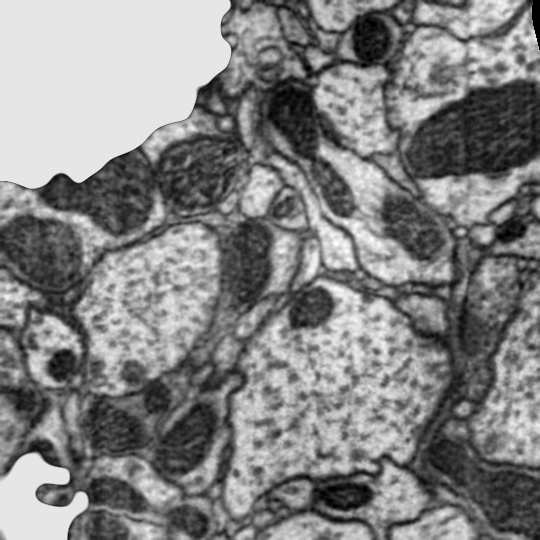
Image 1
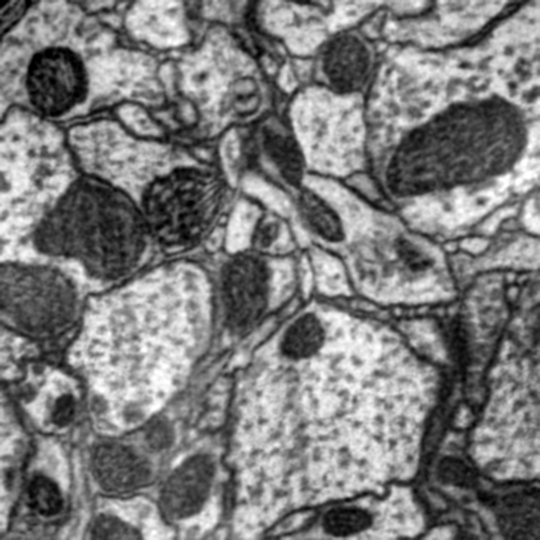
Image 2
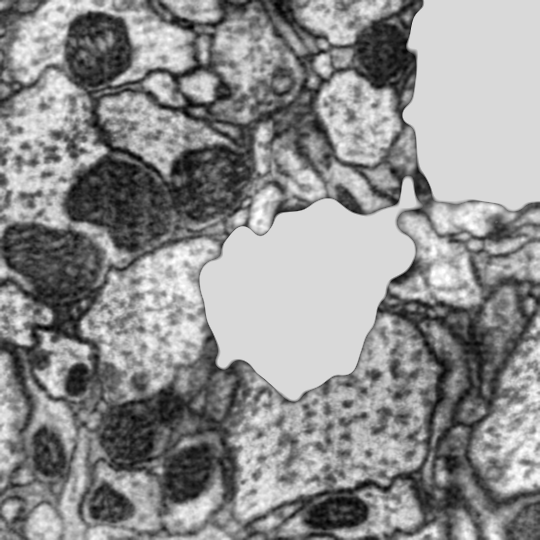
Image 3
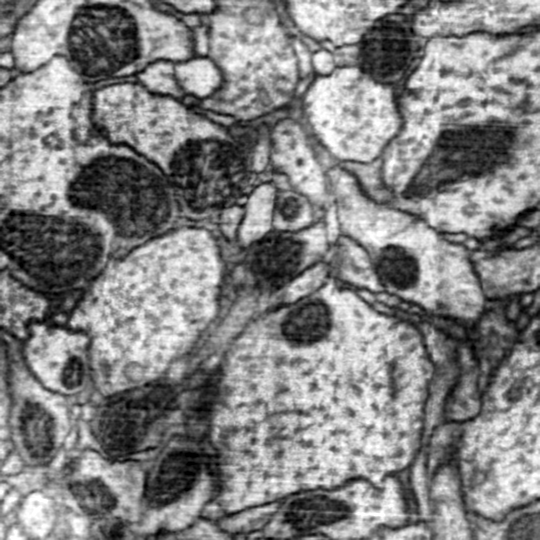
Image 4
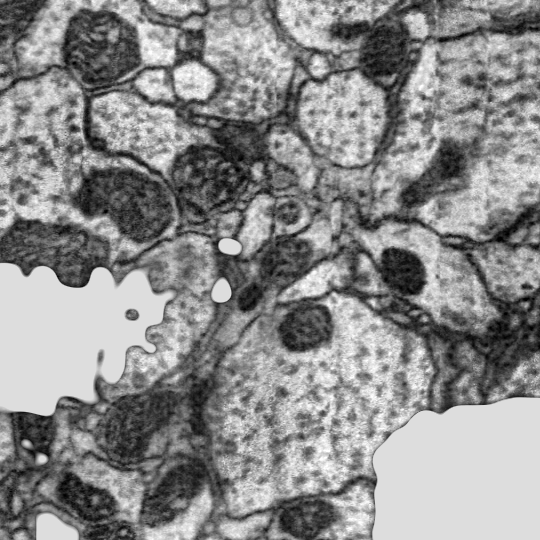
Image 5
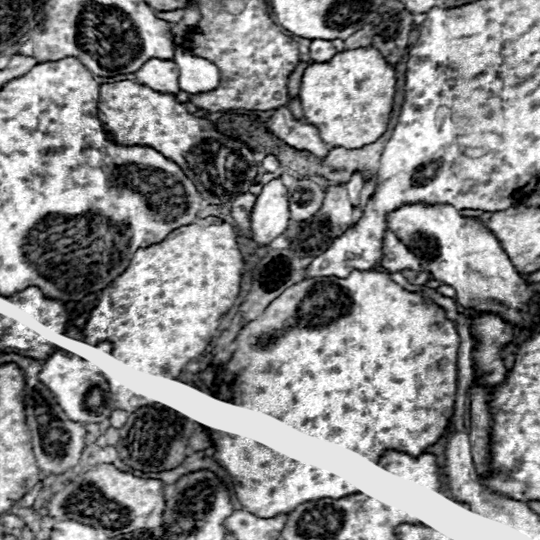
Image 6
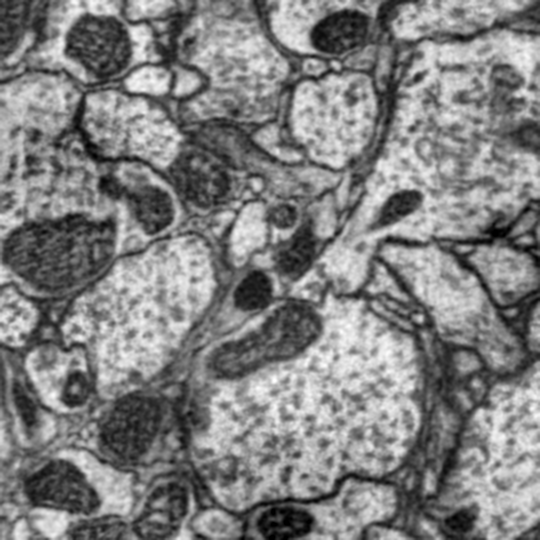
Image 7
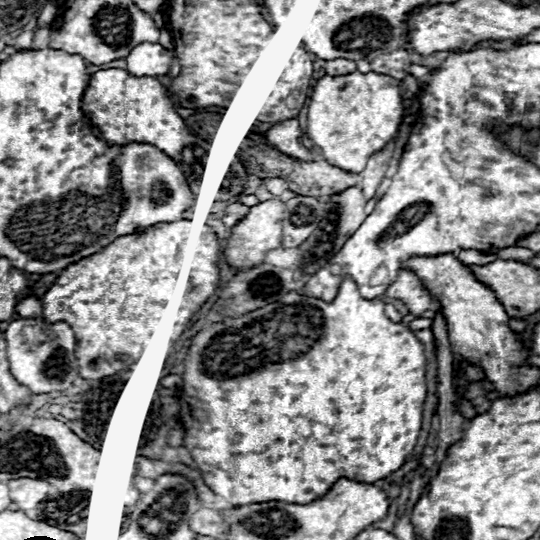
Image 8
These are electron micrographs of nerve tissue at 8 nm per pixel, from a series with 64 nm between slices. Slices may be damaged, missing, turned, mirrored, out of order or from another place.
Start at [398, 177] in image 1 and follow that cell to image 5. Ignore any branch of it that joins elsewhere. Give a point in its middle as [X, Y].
[356, 184]

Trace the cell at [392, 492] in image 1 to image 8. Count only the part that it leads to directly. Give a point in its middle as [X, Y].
[332, 522]

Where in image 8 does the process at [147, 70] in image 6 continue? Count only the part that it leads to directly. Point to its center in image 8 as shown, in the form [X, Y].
[148, 59]

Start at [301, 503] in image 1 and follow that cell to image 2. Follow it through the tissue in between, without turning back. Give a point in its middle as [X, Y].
[300, 520]

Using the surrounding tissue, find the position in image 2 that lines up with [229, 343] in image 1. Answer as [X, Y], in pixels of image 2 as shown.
[228, 375]

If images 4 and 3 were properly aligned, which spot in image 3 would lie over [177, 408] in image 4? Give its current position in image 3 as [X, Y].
[183, 415]

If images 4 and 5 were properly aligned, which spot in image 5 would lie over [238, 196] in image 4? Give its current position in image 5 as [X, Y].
[239, 202]

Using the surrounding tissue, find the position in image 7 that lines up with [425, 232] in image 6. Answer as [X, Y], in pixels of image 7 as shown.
[405, 259]

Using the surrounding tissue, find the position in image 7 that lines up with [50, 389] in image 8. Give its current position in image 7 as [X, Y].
[70, 415]

